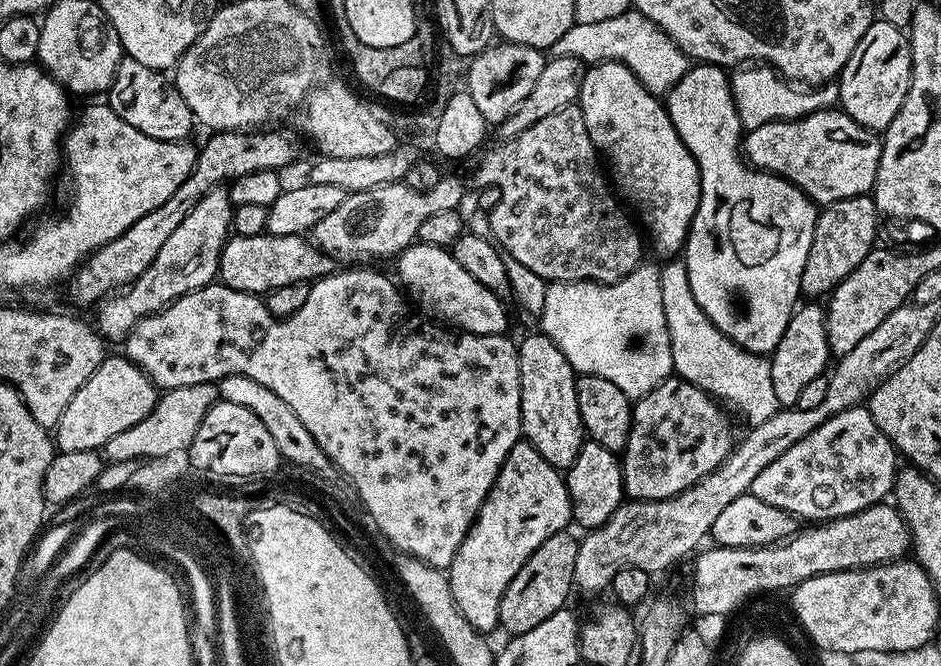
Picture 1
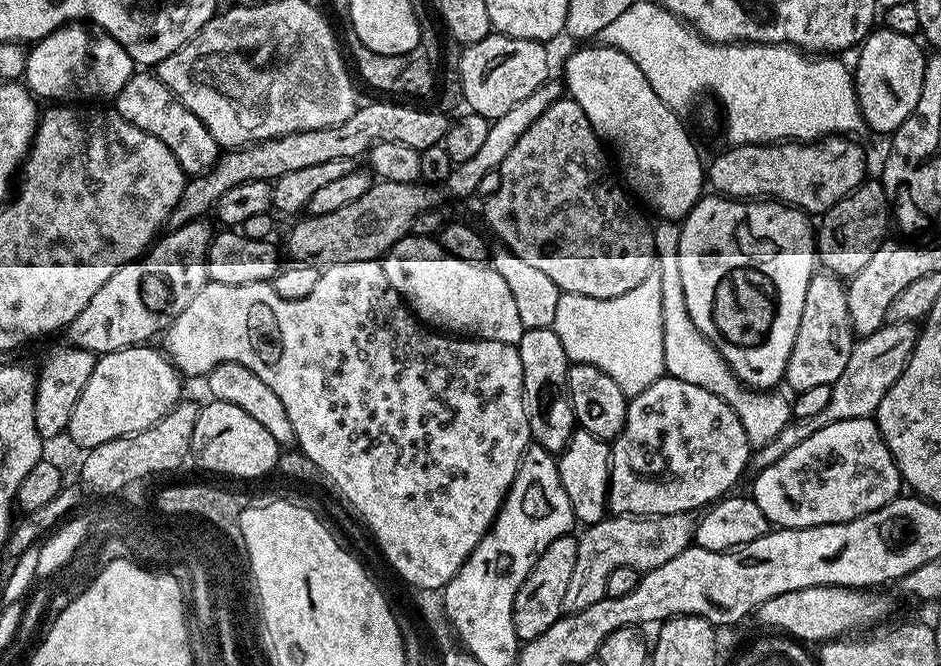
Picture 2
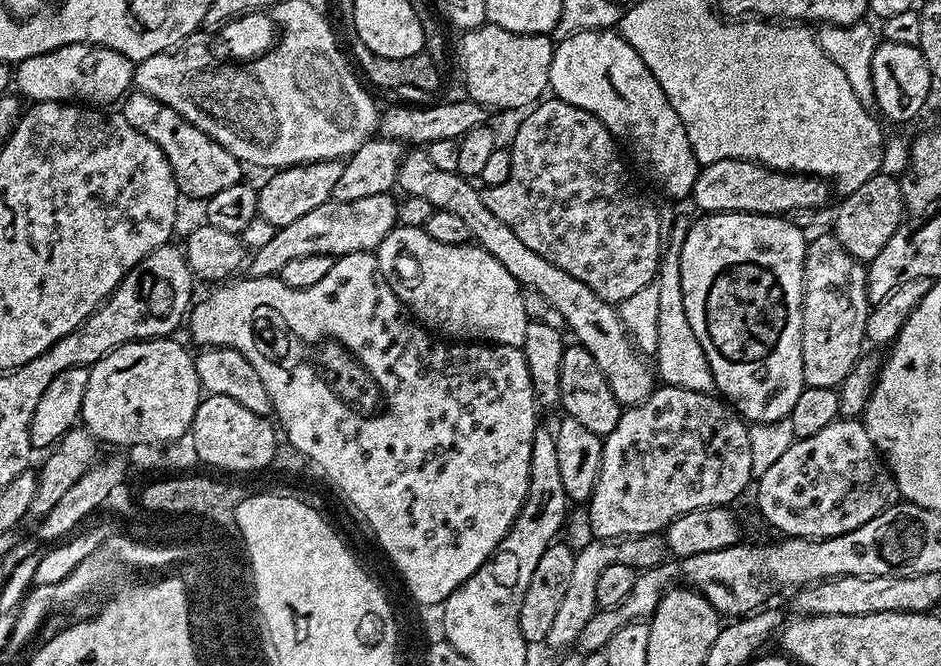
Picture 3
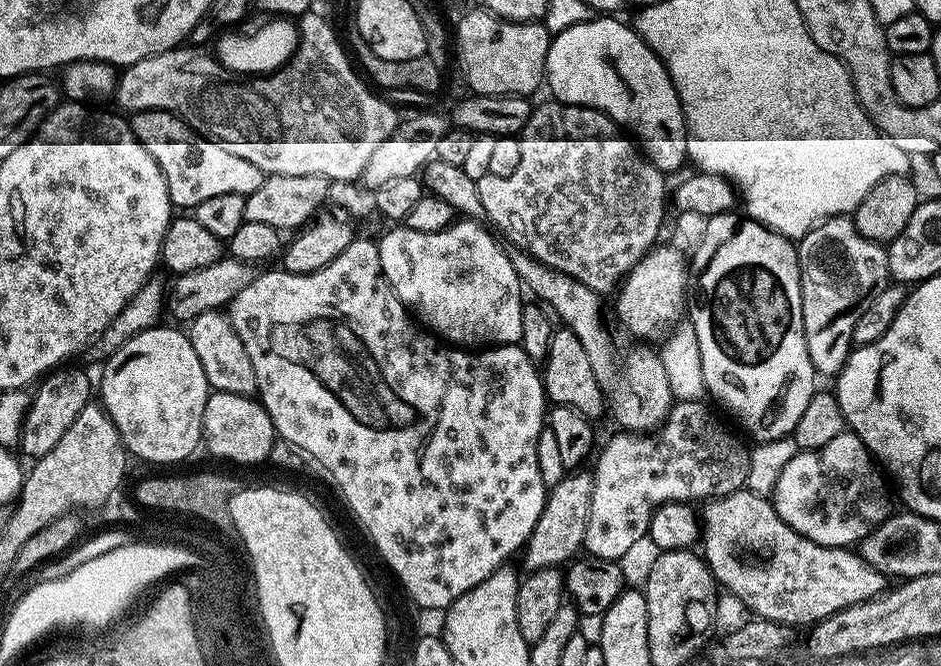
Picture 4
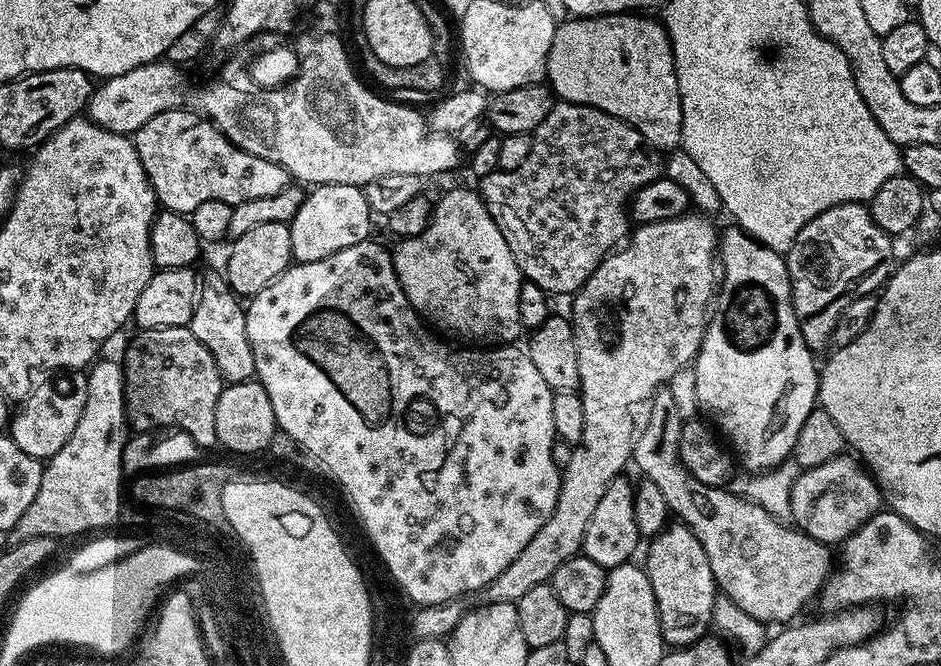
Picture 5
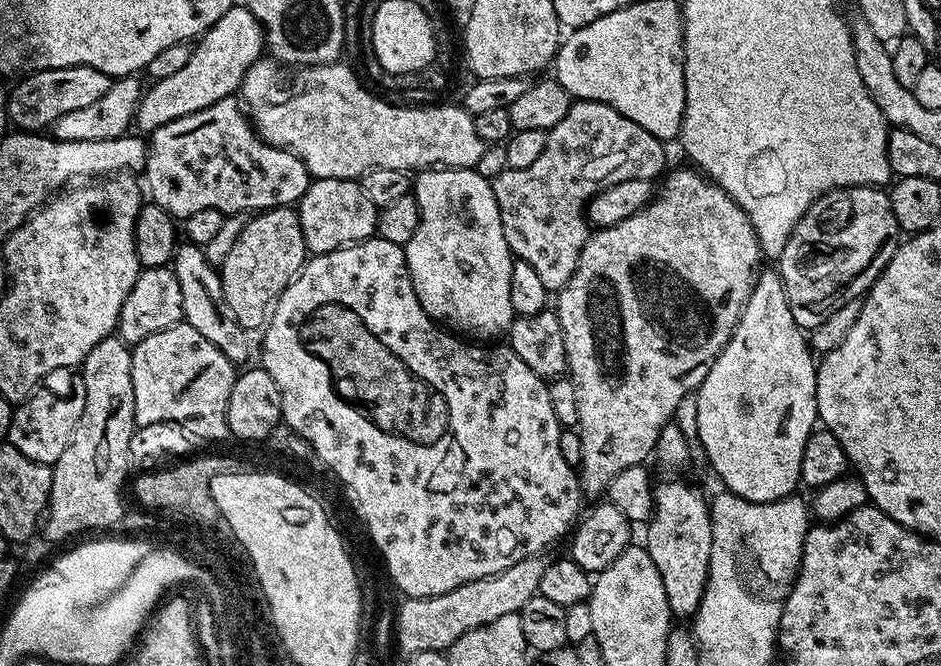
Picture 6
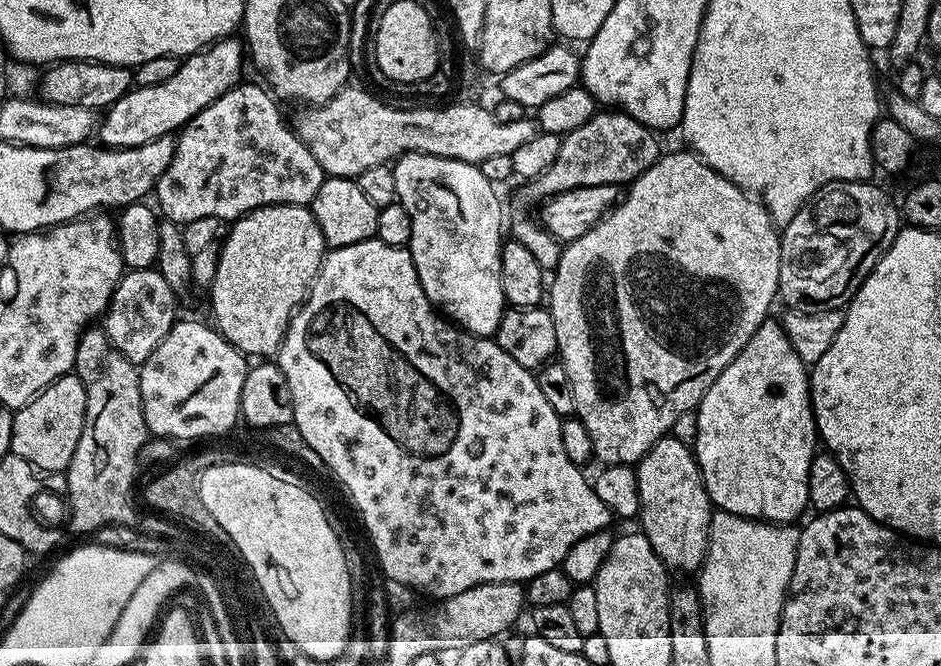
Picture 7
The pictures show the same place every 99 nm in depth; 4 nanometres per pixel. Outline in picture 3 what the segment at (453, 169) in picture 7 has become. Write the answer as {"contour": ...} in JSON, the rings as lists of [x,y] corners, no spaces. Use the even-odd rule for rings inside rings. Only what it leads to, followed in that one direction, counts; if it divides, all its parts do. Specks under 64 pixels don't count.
{"contour":[[[397,226],[390,234],[386,234],[386,238],[382,238],[375,253],[390,290],[394,290],[400,303],[429,332],[452,342],[483,342],[489,346],[505,344],[523,349],[530,316],[524,305],[522,285],[485,248],[472,242],[445,246],[443,242],[434,242],[434,238],[430,238],[430,234],[426,234],[423,228]]]}

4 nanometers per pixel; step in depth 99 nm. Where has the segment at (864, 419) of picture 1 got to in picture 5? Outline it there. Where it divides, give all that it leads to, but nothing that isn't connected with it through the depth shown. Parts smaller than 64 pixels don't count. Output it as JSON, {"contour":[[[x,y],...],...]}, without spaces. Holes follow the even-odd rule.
{"contour":[[[850,454],[835,456],[820,467],[801,471],[791,492],[791,519],[795,525],[816,541],[829,546],[843,543],[883,506],[883,493],[871,473]]]}

